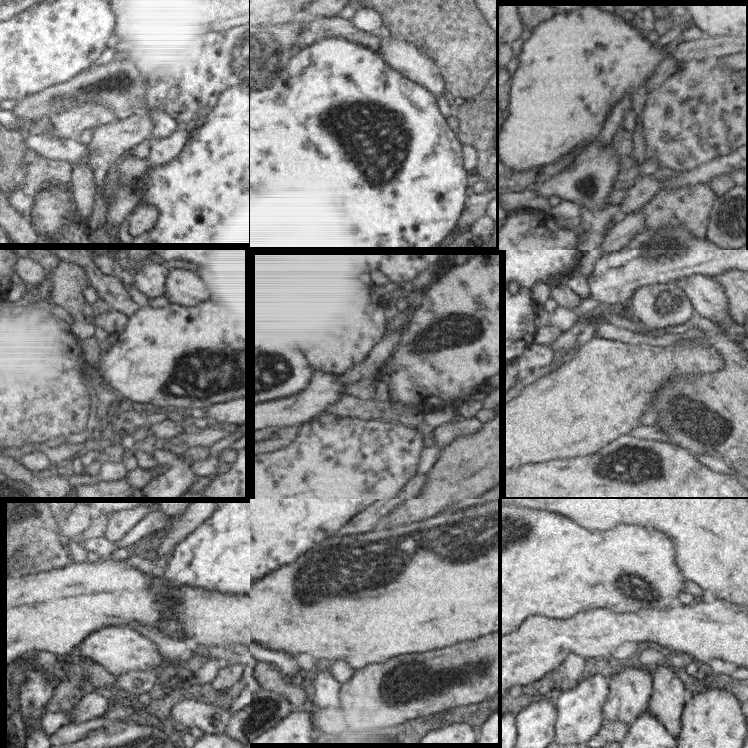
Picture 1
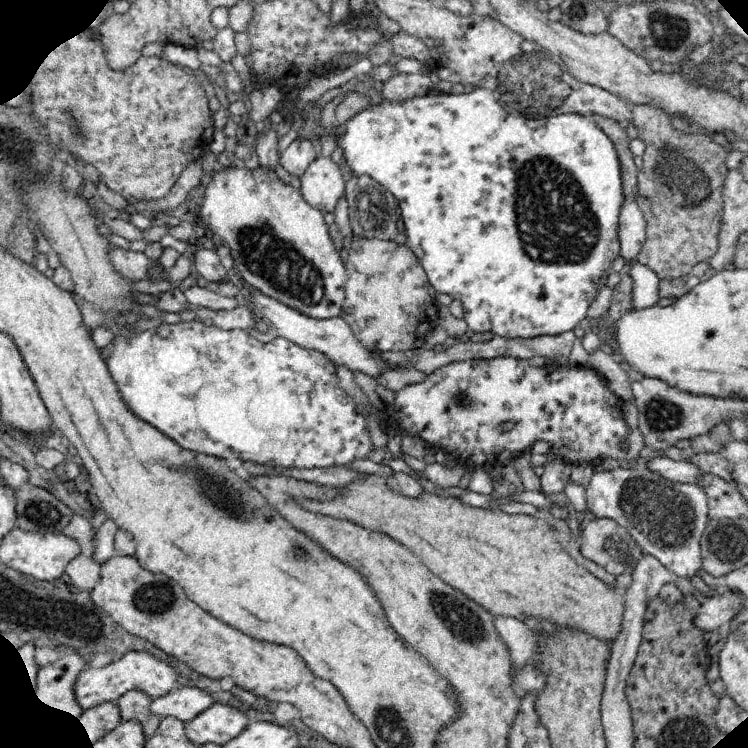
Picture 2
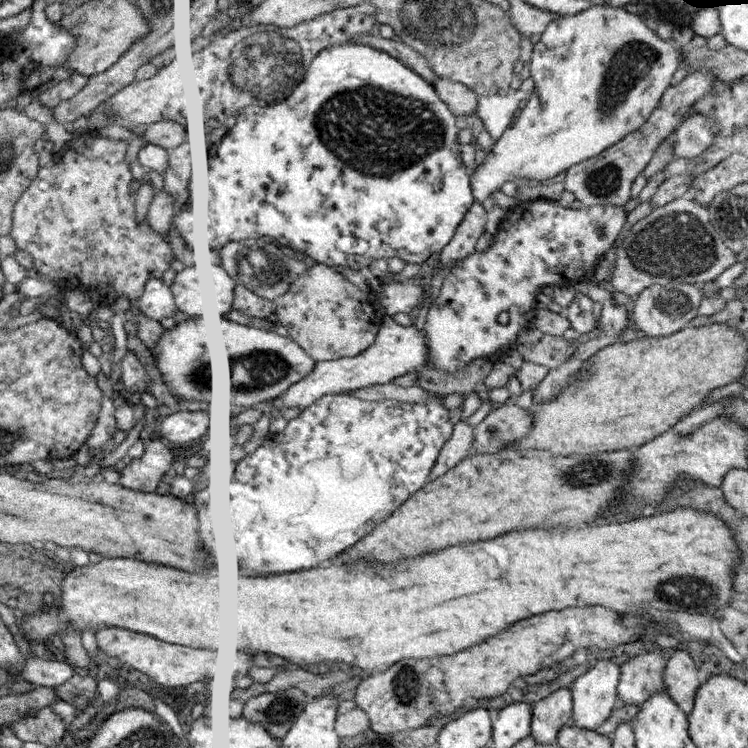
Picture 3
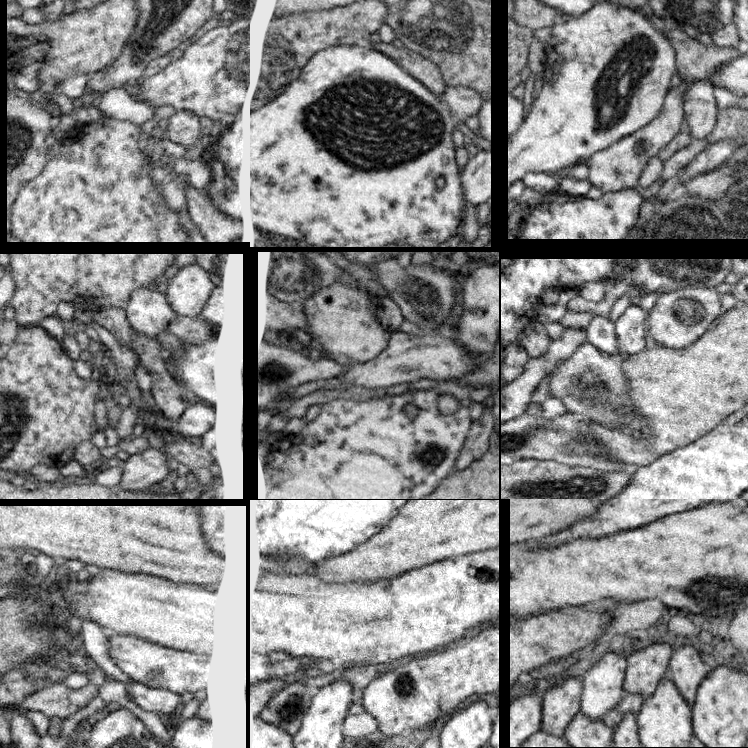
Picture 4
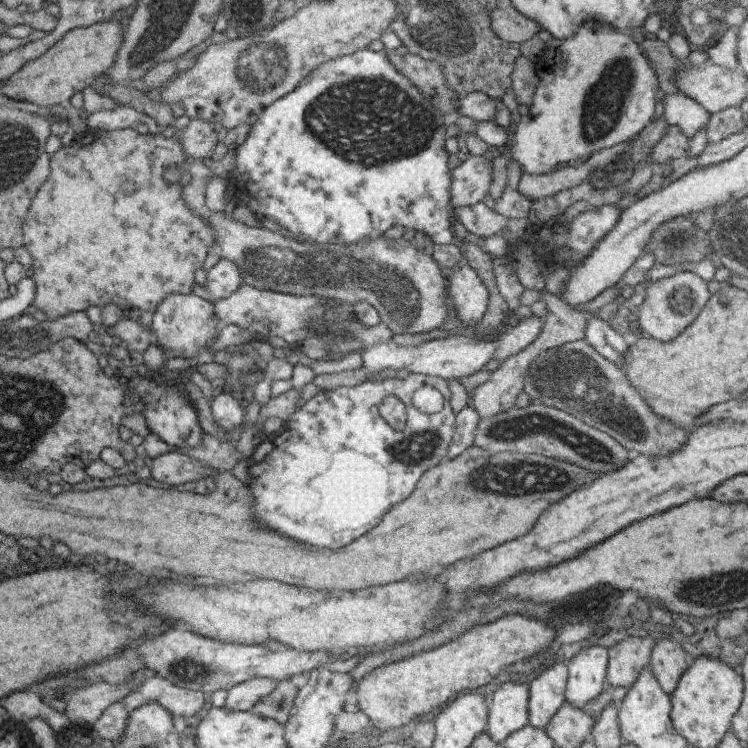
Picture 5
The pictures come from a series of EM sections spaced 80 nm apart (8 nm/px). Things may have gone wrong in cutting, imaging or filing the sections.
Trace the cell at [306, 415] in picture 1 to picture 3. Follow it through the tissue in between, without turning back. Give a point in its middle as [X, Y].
[398, 350]

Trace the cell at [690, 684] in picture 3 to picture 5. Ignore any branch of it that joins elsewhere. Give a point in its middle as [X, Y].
[667, 662]

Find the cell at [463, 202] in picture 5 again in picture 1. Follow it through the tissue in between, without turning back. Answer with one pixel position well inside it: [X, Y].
[572, 70]

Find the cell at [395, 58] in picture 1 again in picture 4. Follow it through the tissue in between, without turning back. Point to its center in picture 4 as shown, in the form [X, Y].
[463, 102]

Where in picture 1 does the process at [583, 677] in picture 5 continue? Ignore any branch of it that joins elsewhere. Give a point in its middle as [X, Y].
[580, 710]

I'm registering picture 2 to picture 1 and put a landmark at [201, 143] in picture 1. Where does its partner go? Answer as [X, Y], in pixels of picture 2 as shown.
[432, 98]

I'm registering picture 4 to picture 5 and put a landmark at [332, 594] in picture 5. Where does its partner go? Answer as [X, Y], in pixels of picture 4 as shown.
[344, 596]

